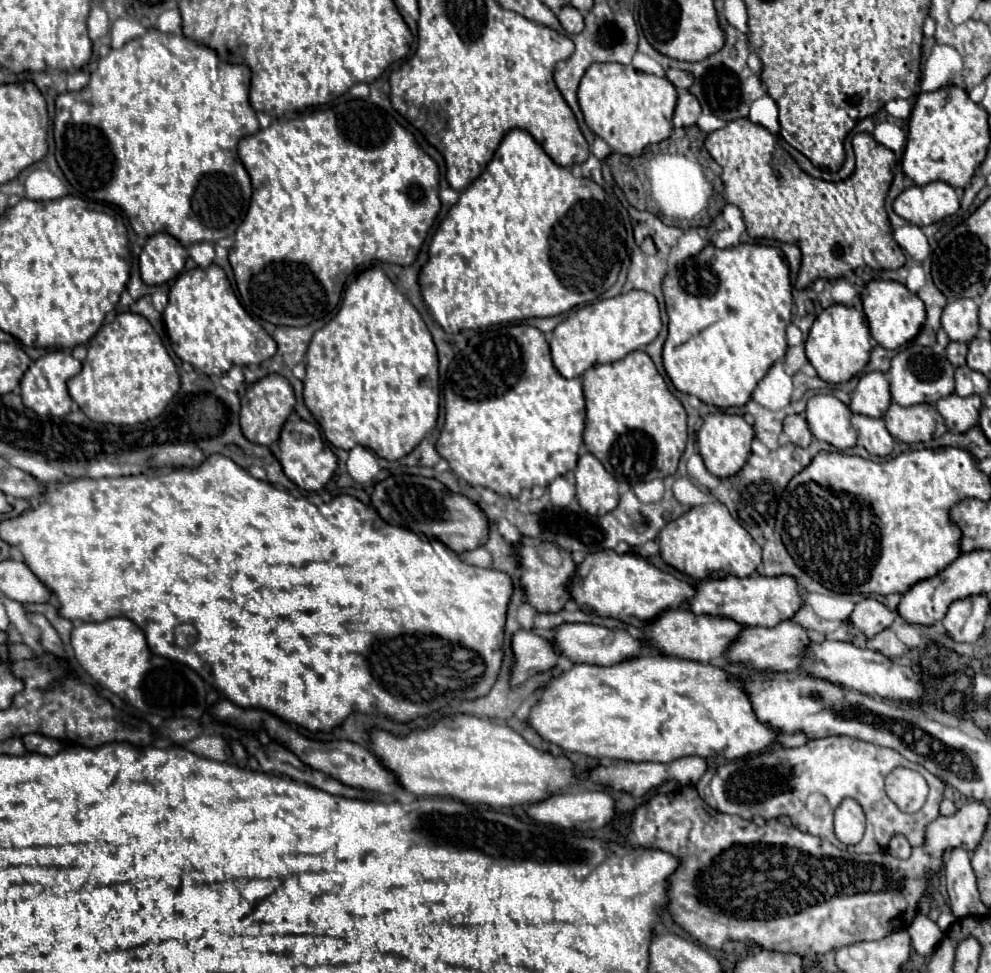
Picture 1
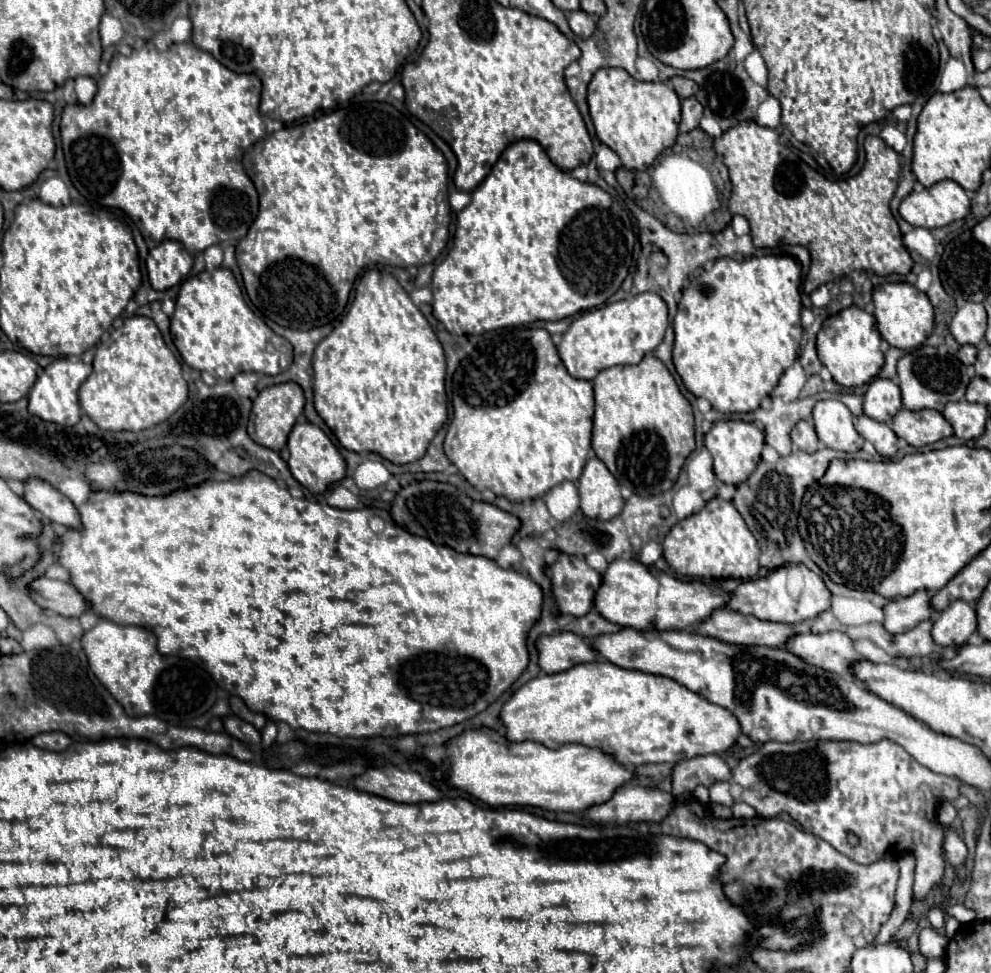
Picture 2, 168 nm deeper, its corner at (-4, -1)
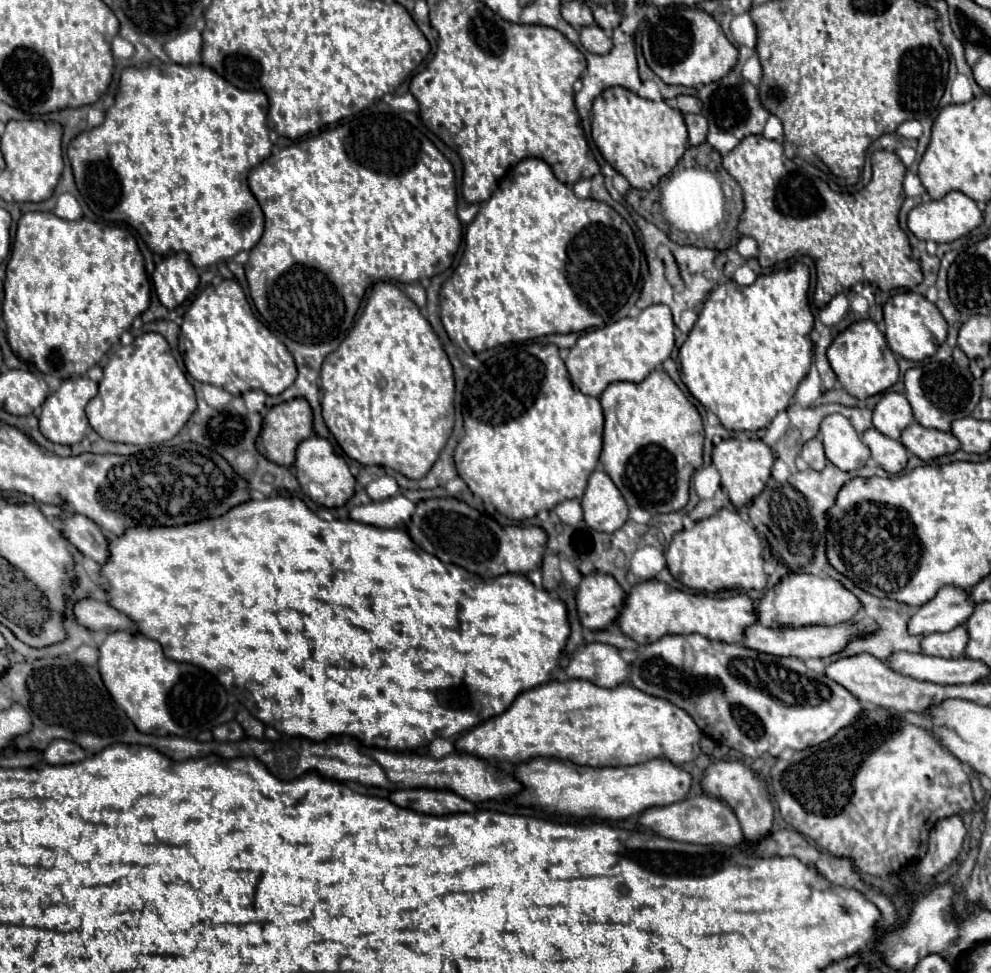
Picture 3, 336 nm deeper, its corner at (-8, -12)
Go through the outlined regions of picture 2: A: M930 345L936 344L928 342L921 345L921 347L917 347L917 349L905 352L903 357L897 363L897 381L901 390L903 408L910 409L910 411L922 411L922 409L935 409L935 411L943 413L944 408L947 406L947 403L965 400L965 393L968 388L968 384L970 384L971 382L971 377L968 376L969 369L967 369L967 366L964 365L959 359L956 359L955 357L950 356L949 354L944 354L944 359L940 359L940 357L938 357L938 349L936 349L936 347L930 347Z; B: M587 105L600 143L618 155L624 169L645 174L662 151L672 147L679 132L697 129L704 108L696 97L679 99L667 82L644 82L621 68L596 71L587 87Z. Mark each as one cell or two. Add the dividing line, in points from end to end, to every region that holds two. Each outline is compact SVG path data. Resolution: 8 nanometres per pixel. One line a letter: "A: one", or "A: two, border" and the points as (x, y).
A: one
B: two, border (681, 100), (680, 116), (679, 131)

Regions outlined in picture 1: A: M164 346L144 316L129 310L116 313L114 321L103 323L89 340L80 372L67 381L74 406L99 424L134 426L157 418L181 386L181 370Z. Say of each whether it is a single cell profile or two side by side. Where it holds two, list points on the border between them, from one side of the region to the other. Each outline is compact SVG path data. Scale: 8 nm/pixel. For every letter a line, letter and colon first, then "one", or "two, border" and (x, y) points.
A: one

